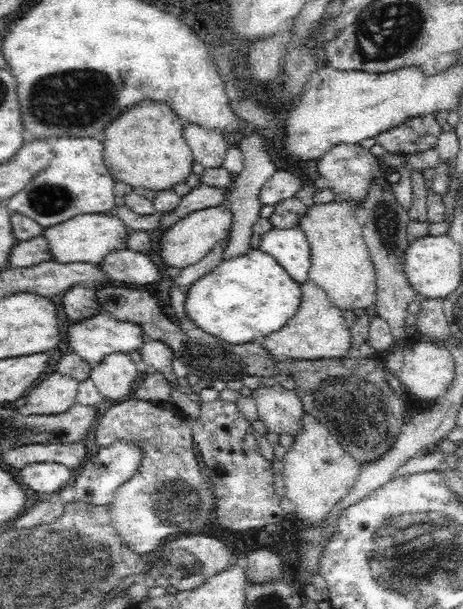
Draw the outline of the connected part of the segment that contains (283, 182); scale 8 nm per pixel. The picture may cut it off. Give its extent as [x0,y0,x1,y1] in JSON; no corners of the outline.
[260,171,303,206]

